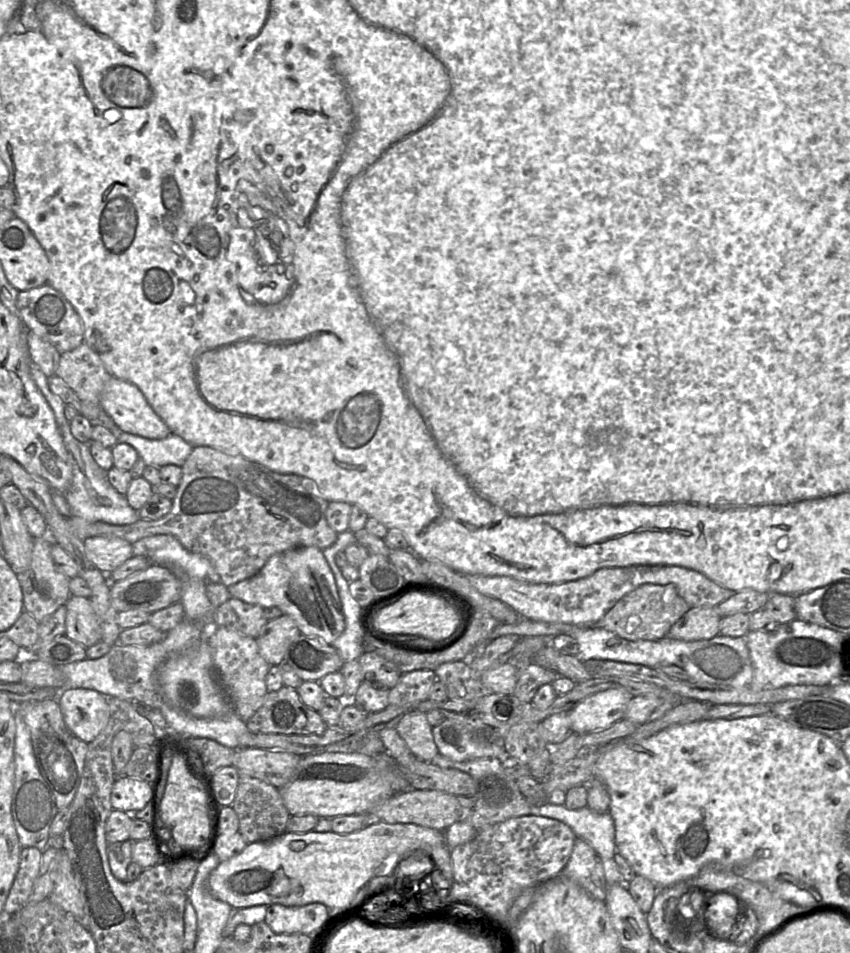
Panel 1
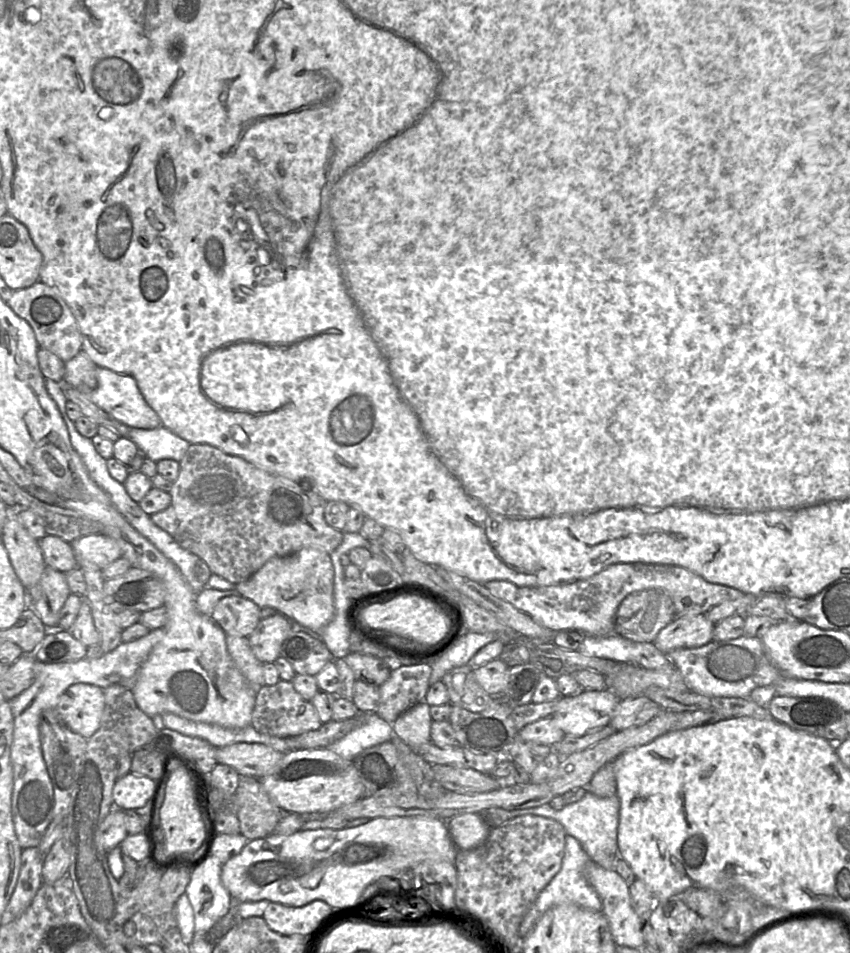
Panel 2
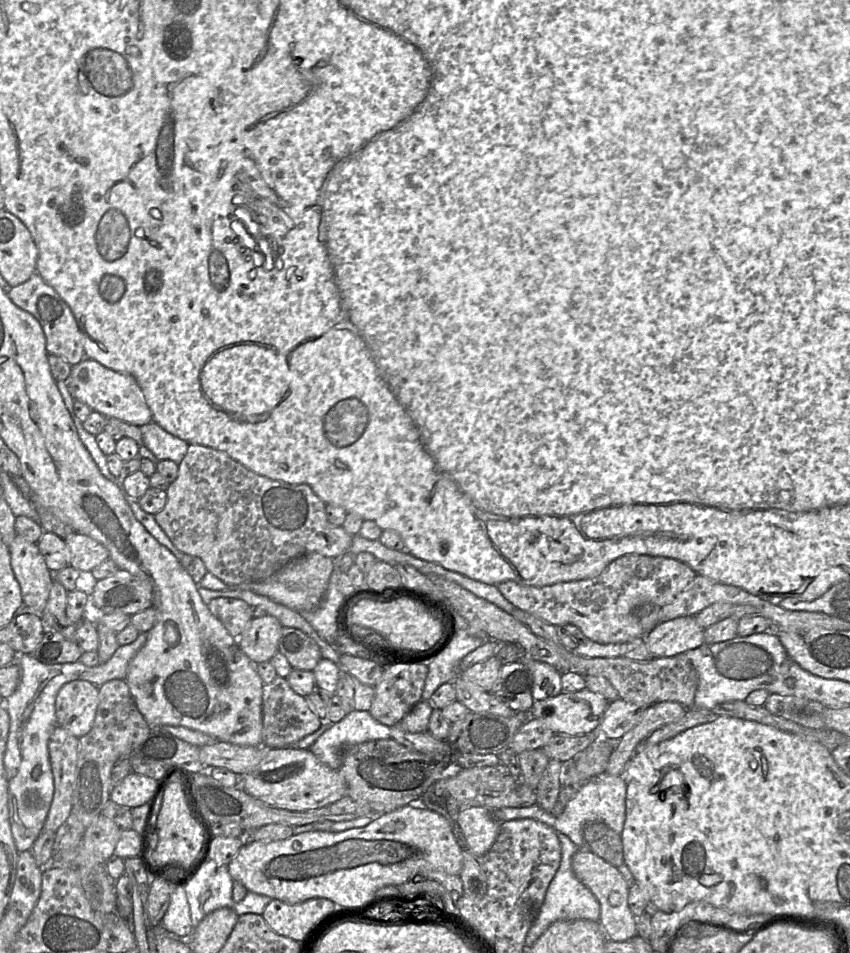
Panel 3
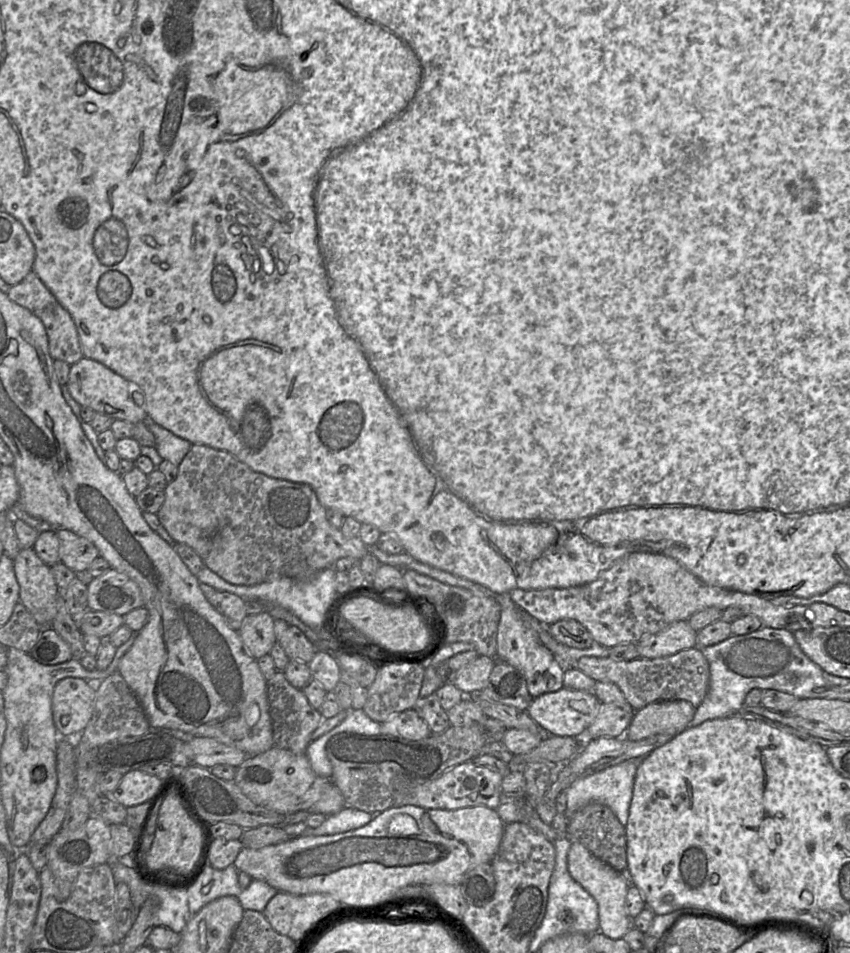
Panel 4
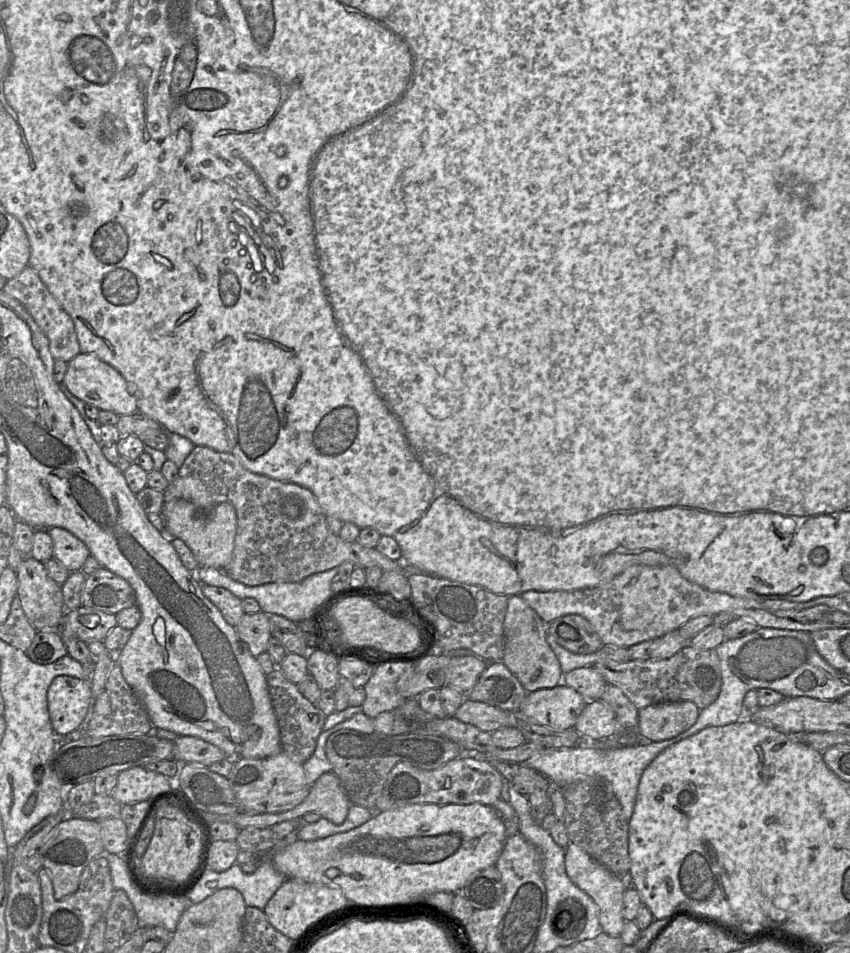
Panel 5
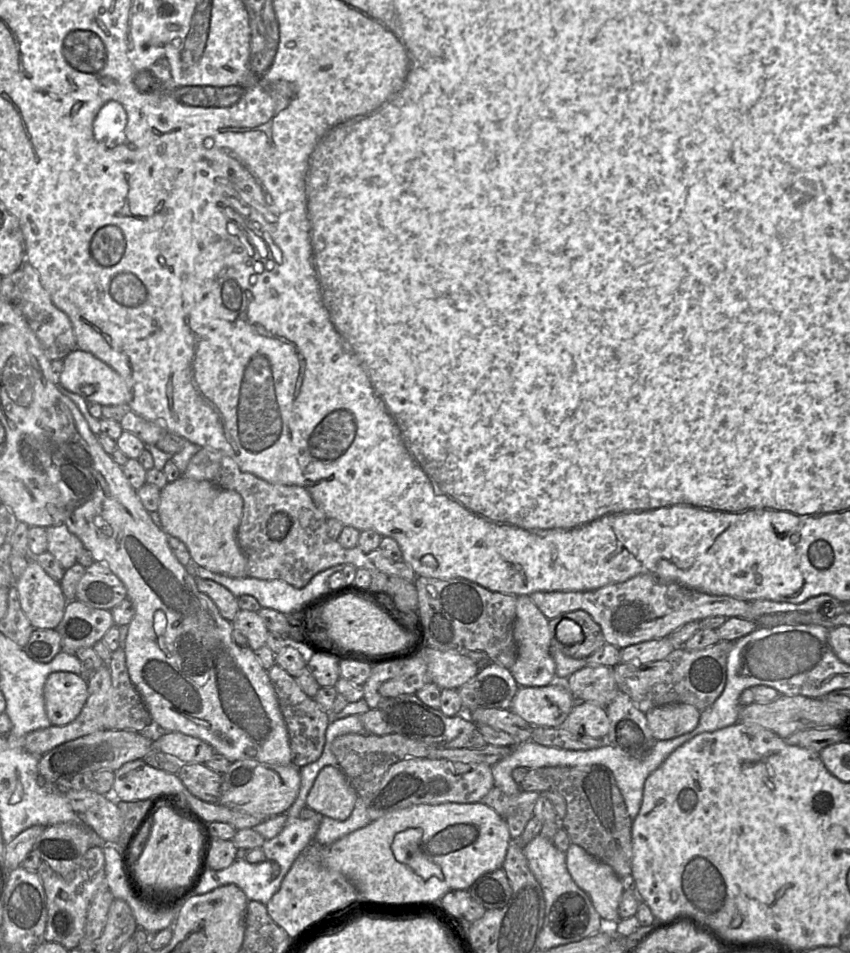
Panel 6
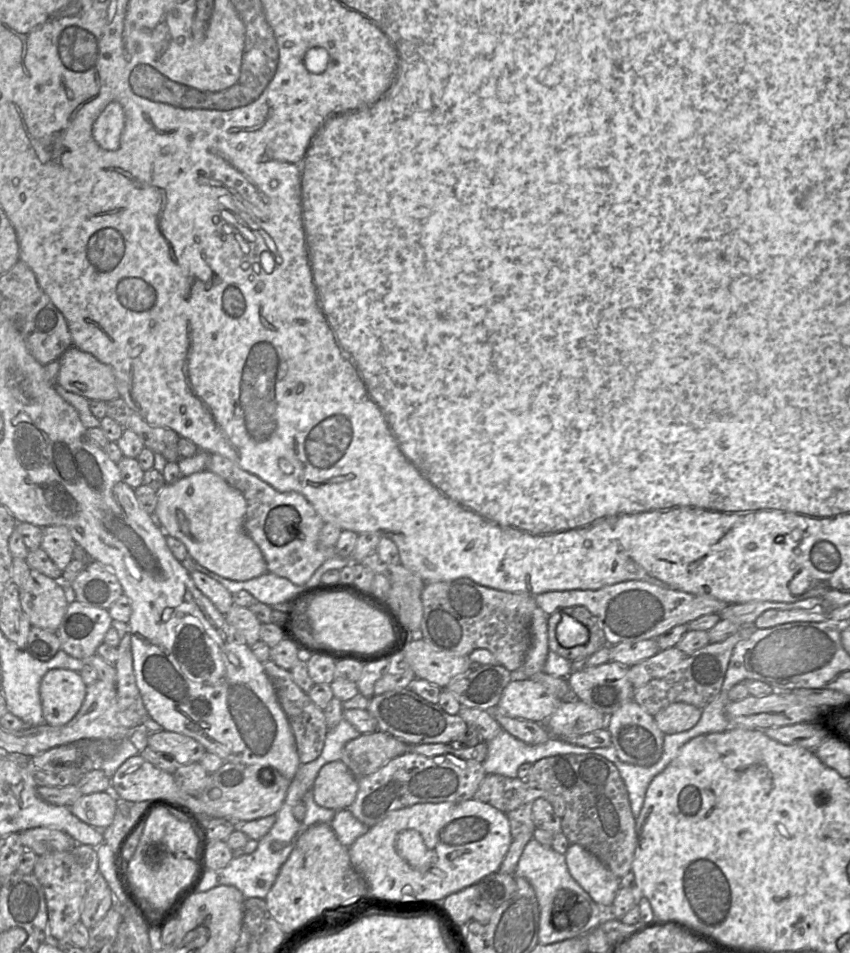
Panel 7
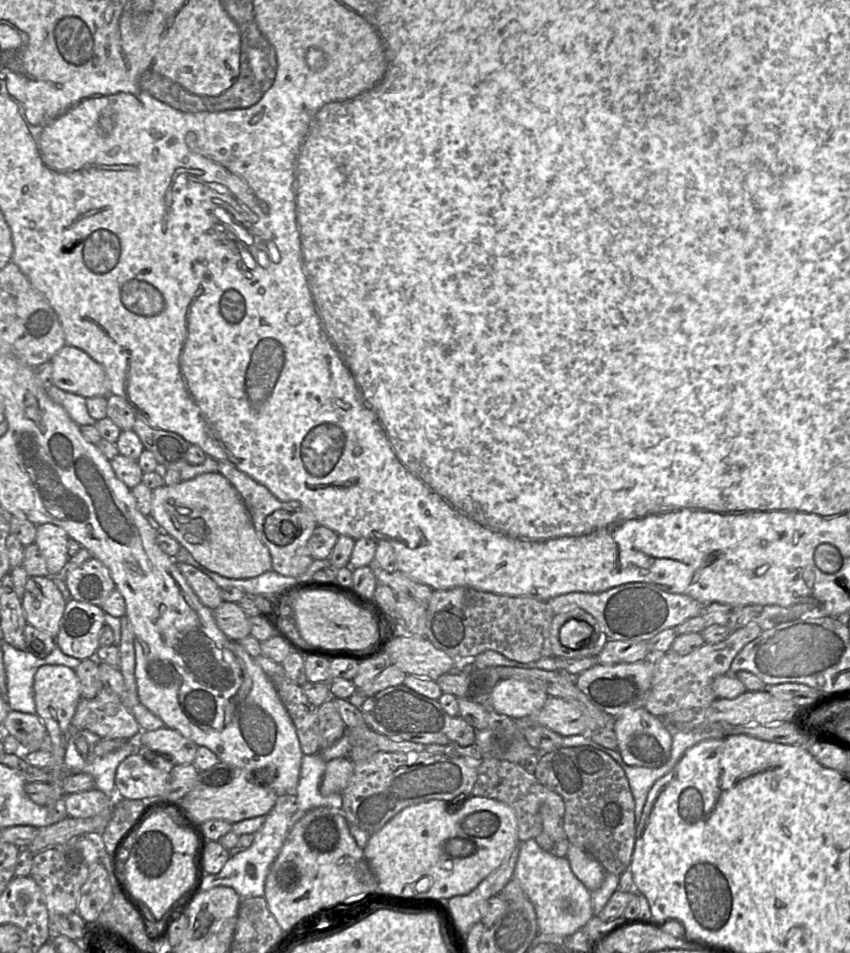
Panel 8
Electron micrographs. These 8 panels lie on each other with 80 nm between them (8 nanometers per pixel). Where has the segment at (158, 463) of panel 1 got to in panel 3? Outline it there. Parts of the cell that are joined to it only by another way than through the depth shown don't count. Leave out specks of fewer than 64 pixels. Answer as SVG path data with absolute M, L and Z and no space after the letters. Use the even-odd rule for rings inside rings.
M154 421L140 427L143 446L160 460L172 460L179 465L188 450L189 444L172 435Z

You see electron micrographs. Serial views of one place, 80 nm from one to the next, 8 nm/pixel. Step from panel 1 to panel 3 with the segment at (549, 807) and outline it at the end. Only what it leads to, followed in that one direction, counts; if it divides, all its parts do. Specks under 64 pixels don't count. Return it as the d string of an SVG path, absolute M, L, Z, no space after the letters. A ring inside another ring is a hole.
M604 773L581 785L577 795L567 803L564 812L559 817L553 816L551 812L542 809L537 804L522 808L504 807L492 812L498 822L523 818L539 820L567 835L579 848L586 848L583 827L587 822L602 821L617 833L622 833L626 818L626 795L627 785L623 773L619 776Z

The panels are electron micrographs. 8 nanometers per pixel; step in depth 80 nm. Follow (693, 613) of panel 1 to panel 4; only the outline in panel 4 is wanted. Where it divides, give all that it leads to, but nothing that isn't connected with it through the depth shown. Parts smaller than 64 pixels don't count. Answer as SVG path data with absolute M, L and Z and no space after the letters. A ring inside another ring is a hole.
M687 620L678 621L664 629L641 638L637 643L639 658L661 658L697 646L697 631Z

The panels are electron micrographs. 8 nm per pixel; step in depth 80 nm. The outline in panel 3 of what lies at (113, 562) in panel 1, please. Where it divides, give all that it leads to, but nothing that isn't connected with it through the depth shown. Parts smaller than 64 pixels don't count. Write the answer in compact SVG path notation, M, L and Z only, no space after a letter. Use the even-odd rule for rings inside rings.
M74 532L64 538L69 565L76 568L85 577L95 567L109 559L108 550L93 538Z

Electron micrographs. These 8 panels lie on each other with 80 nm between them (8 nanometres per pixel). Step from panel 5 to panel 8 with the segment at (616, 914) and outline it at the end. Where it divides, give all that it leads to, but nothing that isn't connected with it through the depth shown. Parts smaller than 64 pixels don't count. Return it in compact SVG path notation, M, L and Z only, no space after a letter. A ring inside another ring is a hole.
M571 844L566 858L572 872L589 891L594 891L601 886L606 871L598 860Z

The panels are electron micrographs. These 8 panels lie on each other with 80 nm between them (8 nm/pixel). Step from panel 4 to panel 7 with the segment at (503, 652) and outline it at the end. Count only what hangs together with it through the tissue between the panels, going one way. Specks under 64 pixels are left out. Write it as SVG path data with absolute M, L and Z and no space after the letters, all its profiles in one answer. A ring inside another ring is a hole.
M538 607L534 611L529 627L530 647L523 665L511 672L513 680L527 680L533 675L543 672L550 651L548 646L548 616Z

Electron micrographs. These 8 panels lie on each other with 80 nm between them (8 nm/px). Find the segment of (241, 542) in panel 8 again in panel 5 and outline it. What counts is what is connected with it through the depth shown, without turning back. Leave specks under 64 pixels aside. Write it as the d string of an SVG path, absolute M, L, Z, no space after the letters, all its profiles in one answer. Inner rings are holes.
M185 499L165 502L162 508L167 536L185 542L191 549L200 567L223 570L231 561L237 529L237 514L229 502L216 505L207 513L200 512L197 507Z

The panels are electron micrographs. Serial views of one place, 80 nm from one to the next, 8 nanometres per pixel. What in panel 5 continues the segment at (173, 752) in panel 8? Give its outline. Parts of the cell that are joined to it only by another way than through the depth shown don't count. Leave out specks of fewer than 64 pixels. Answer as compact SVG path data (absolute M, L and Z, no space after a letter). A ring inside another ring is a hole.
M179 736L173 745L174 760L180 763L198 763L209 767L227 757L217 746L194 736Z

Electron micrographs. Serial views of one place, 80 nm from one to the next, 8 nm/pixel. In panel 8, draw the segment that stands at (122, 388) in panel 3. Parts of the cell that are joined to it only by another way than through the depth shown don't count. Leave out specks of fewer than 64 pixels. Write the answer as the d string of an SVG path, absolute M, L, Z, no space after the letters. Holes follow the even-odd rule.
M64 345L50 360L53 384L85 398L108 396L109 381L103 366L84 350Z

